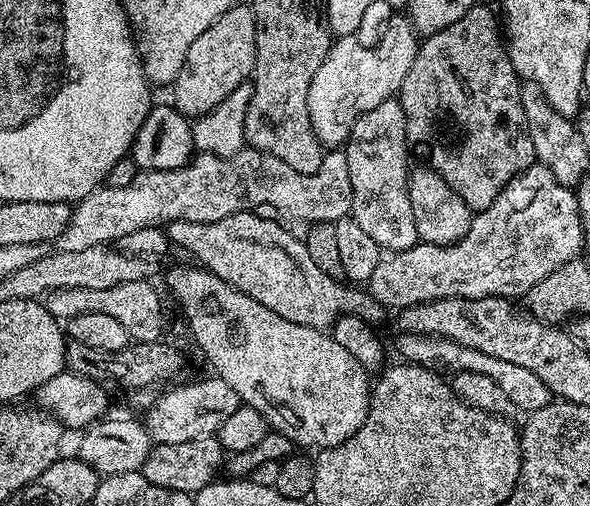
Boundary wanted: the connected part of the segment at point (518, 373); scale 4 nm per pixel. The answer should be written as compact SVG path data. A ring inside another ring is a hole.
M405 334L400 337L401 352L406 361L418 364L424 368L431 368L438 374L452 374L454 372L475 372L487 374L495 378L499 386L503 386L503 394L507 394L510 405L514 409L522 408L525 414L539 410L552 401L553 395L542 379L536 374L531 374L524 366L515 366L515 362L503 362L503 358L495 358L491 354L483 354L483 350L475 350L471 346L463 346L454 340L442 336L419 336Z

